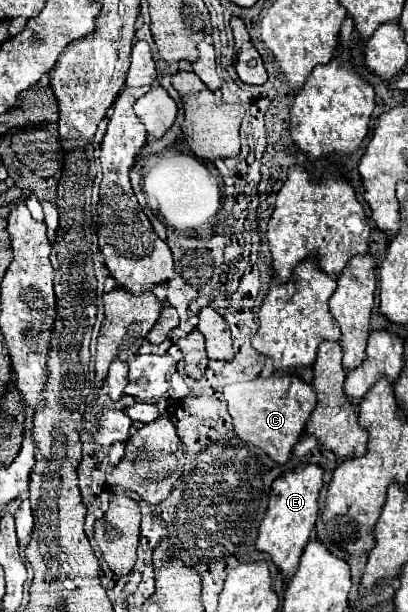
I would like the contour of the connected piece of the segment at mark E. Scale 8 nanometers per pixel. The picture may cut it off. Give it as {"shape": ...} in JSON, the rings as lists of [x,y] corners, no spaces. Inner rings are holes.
{"shape":[[[320,465],[296,467],[290,471],[284,471],[272,483],[270,505],[268,505],[266,517],[260,523],[256,547],[272,555],[276,567],[284,573],[286,579],[290,579],[298,571],[300,555],[304,551],[304,545],[310,541],[310,533],[318,517],[318,495],[322,491],[322,473],[324,471]]]}

